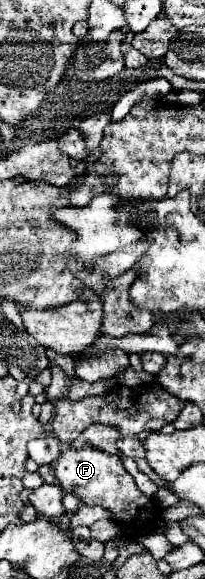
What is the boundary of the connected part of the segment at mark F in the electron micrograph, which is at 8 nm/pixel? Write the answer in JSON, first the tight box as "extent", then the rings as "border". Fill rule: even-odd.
{"extent":[53,447,163,541],"border":[[[67,447],[63,451],[63,455],[53,463],[53,473],[59,481],[59,485],[63,487],[63,491],[73,493],[75,497],[79,497],[81,503],[85,505],[99,505],[107,511],[113,513],[113,521],[117,521],[117,525],[121,527],[121,537],[131,541],[139,535],[147,535],[157,531],[159,523],[163,521],[161,515],[161,505],[155,497],[147,497],[143,495],[137,485],[135,479],[125,471],[123,461],[117,455],[107,455],[99,449],[93,447],[83,447],[83,449],[73,449]]]}

